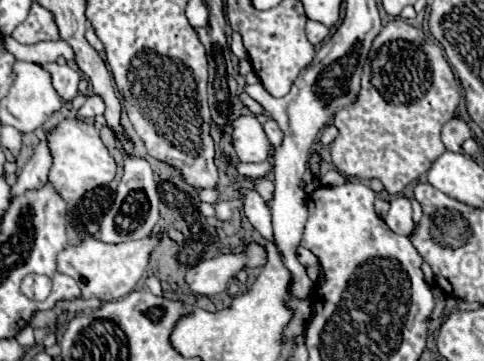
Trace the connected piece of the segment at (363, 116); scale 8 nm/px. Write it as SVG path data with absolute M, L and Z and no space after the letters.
M391 20L373 40L369 58L363 66L361 92L357 94L357 100L353 100L333 116L333 126L339 130L339 136L331 144L333 166L339 174L351 180L379 178L391 196L401 192L421 174L425 174L431 168L433 160L441 156L441 152L445 152L439 130L447 120L453 118L459 102L461 96L457 80L435 40L403 20Z

